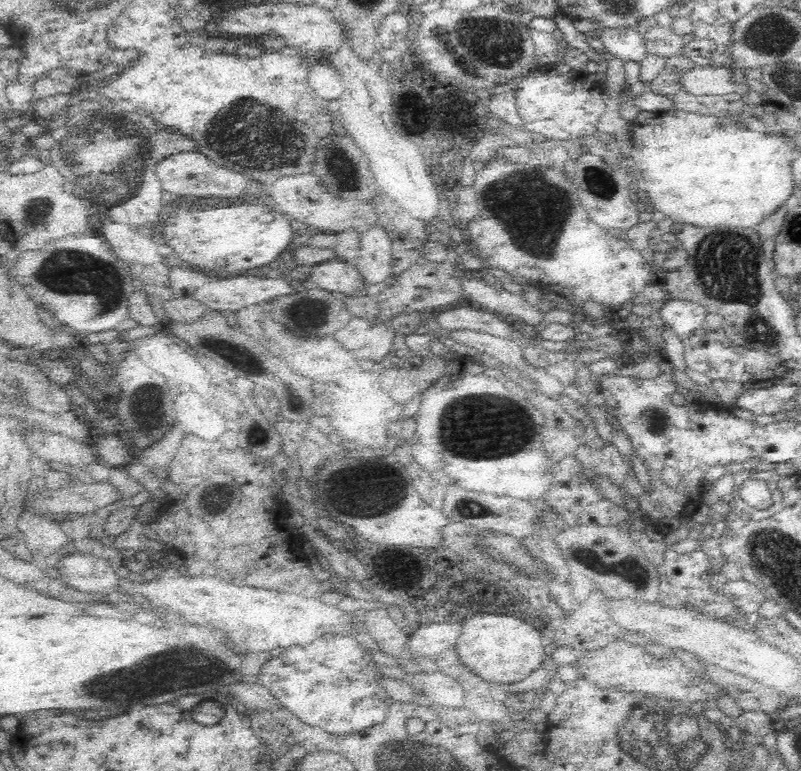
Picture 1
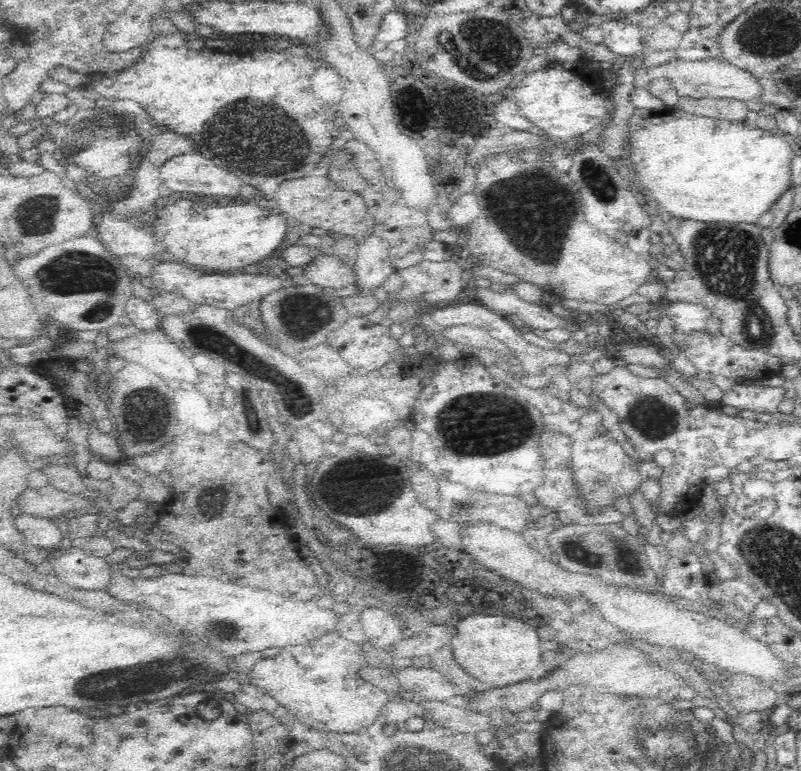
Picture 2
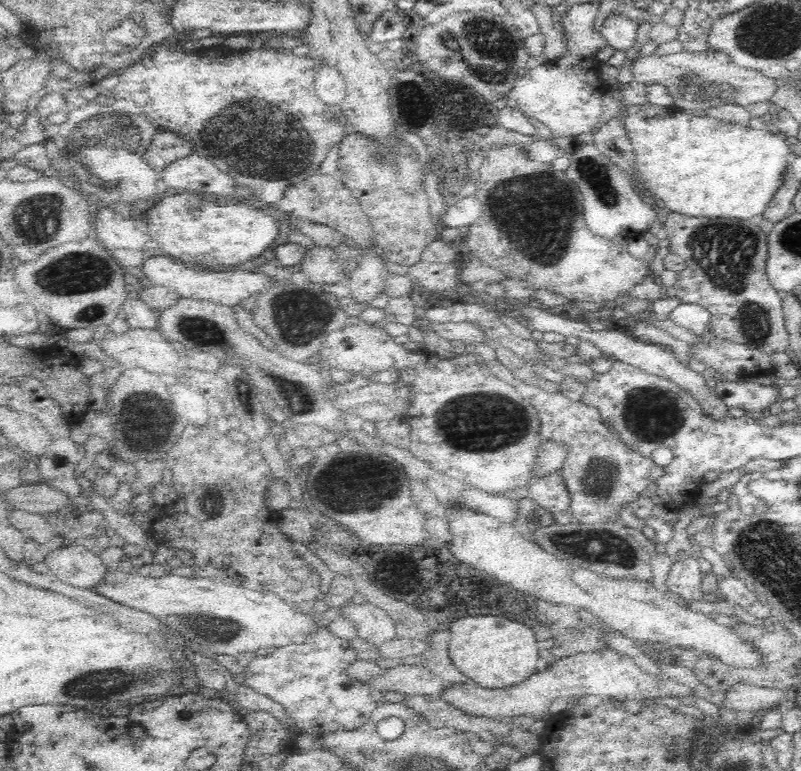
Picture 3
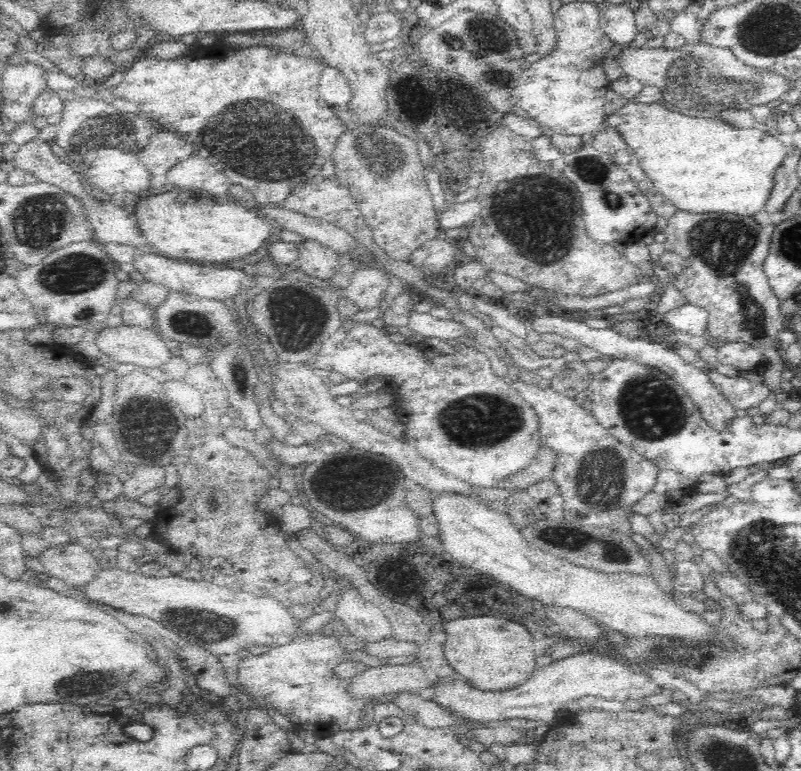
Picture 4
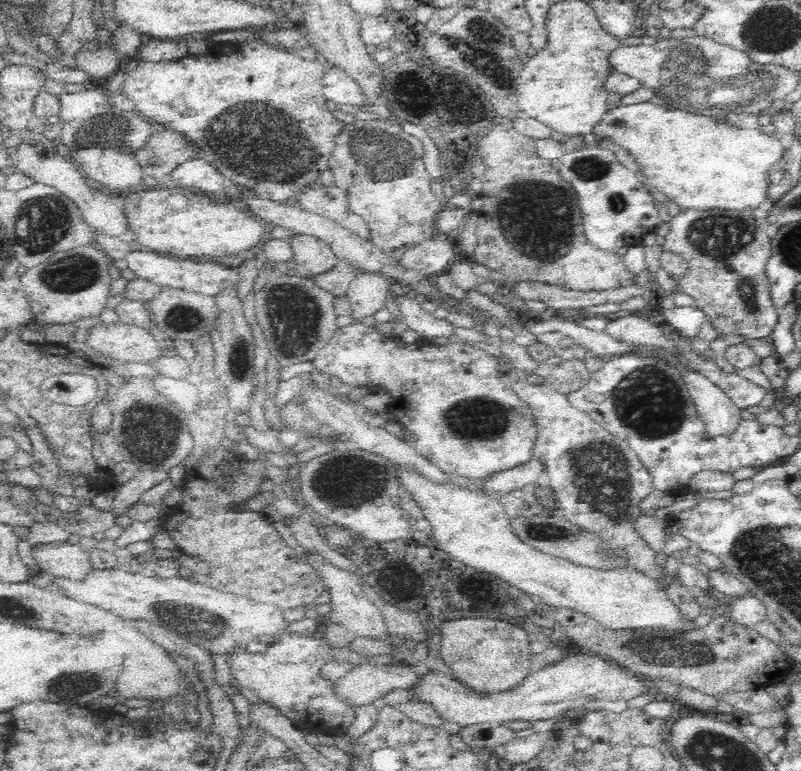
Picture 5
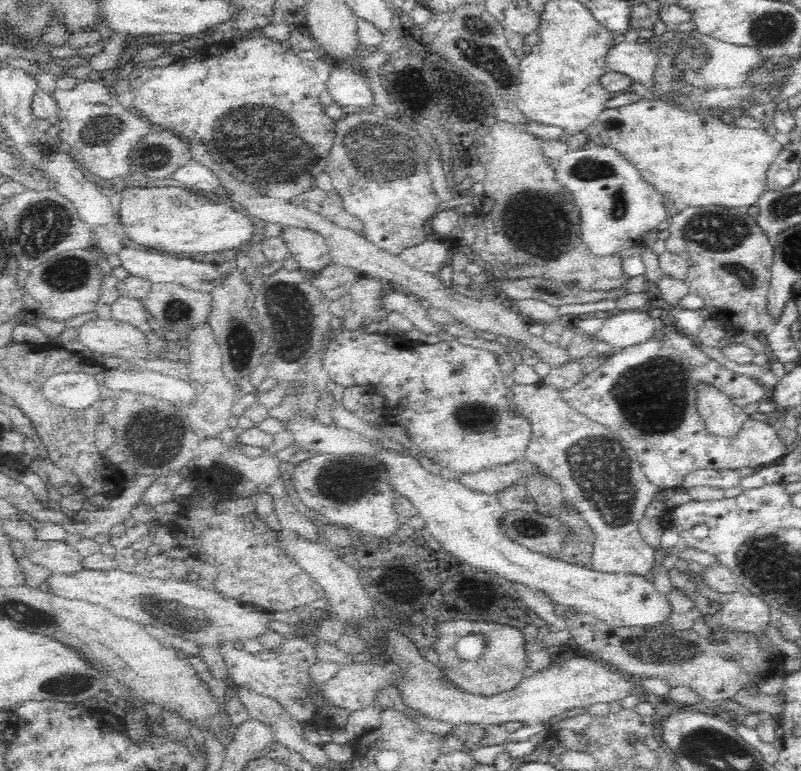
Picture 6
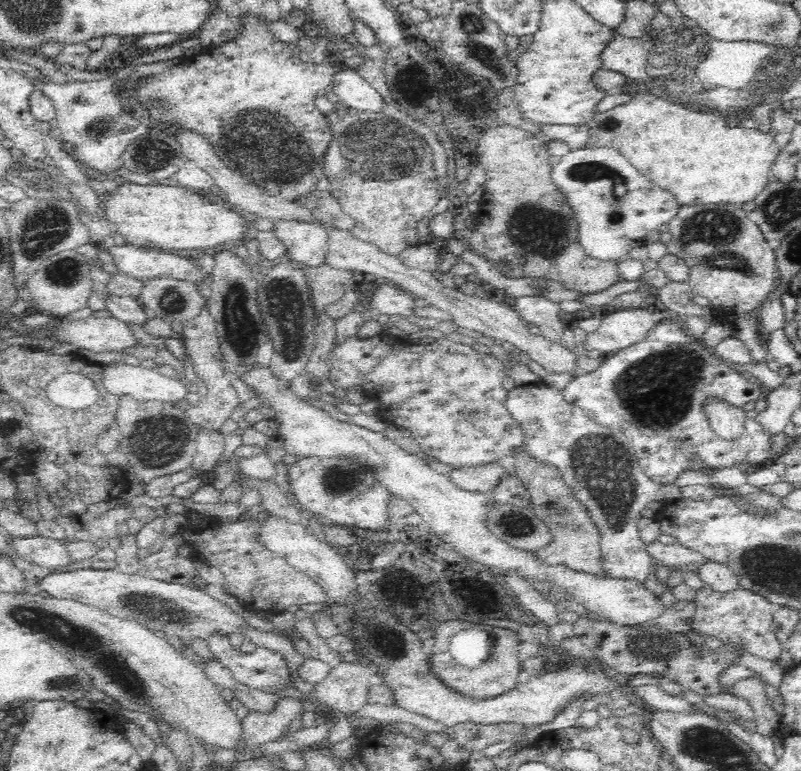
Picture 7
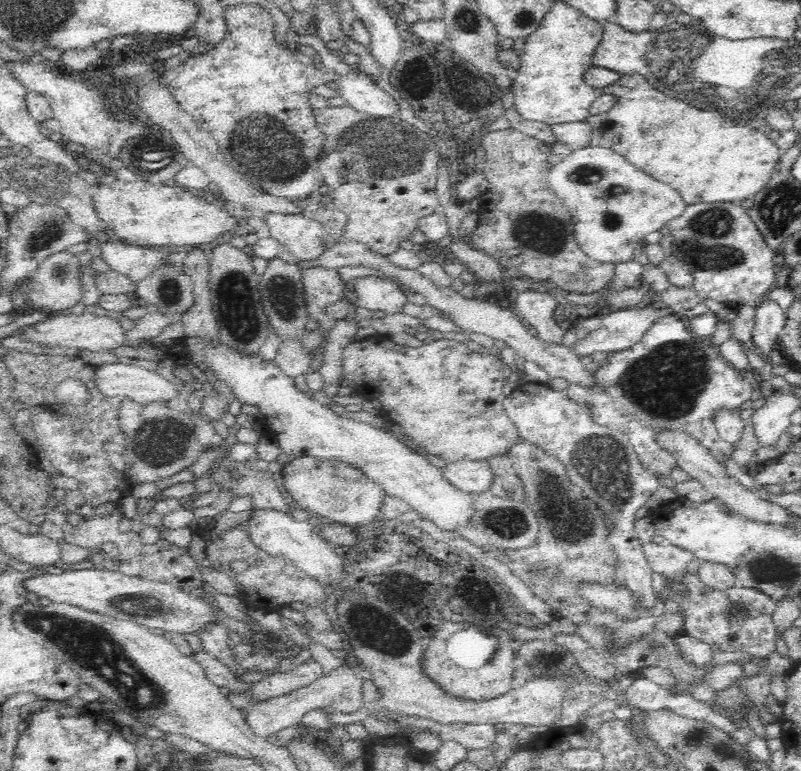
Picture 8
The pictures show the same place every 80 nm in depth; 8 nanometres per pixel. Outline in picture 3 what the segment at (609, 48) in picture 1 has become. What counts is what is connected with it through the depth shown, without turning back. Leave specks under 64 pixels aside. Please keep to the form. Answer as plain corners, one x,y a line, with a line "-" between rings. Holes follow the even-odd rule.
610,13
600,28
601,35
607,40
606,46
615,52
626,52
640,45
637,23
626,15

